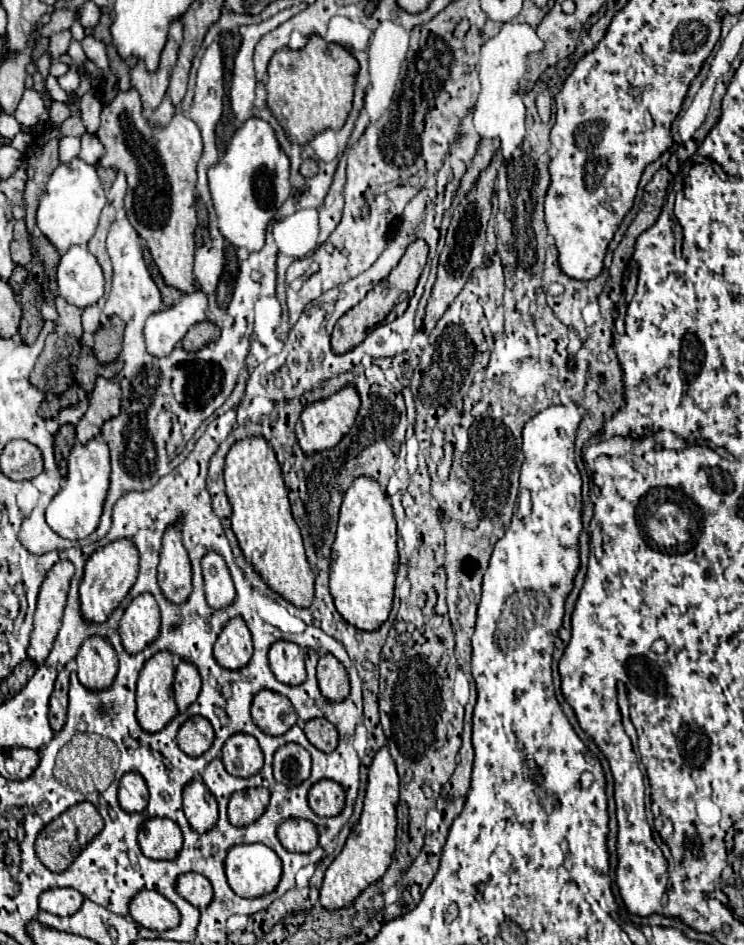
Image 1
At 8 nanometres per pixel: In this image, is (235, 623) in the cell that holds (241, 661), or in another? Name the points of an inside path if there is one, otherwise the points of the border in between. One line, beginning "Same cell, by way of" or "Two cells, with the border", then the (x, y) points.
Same cell, by way of (234, 636)

